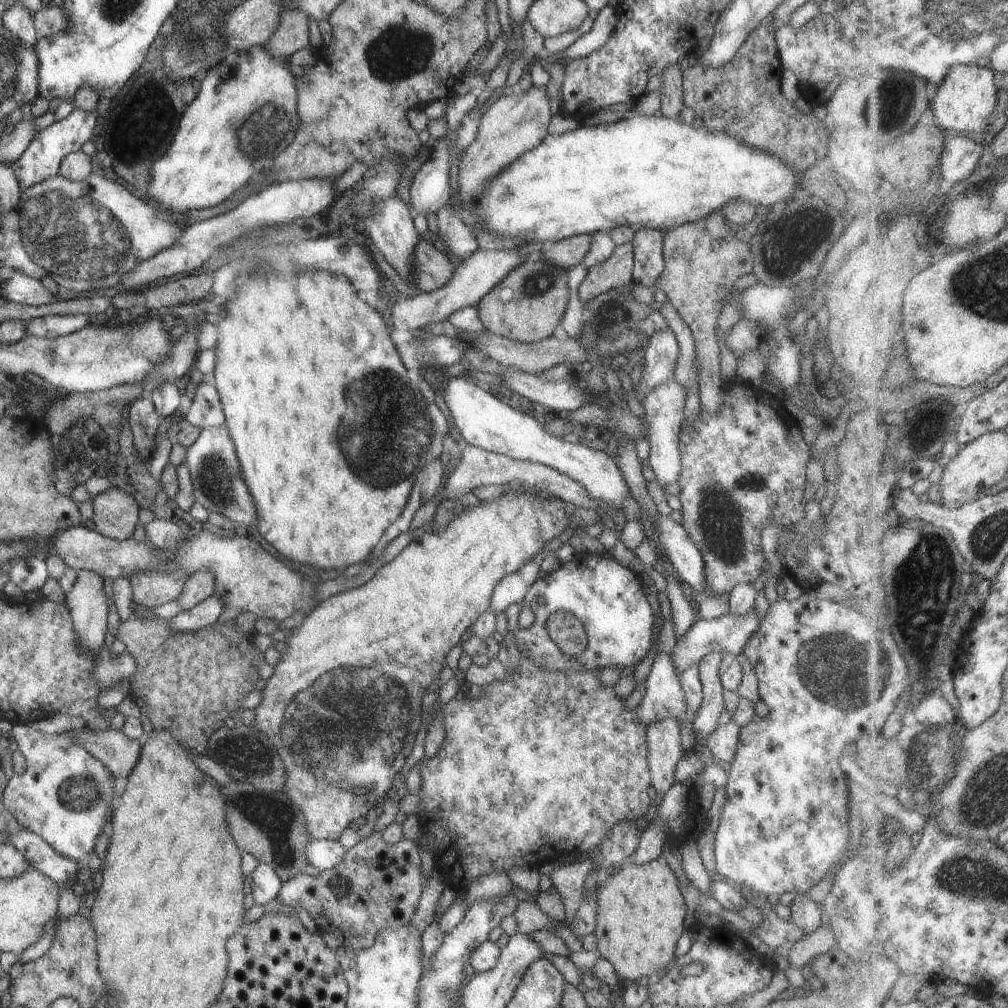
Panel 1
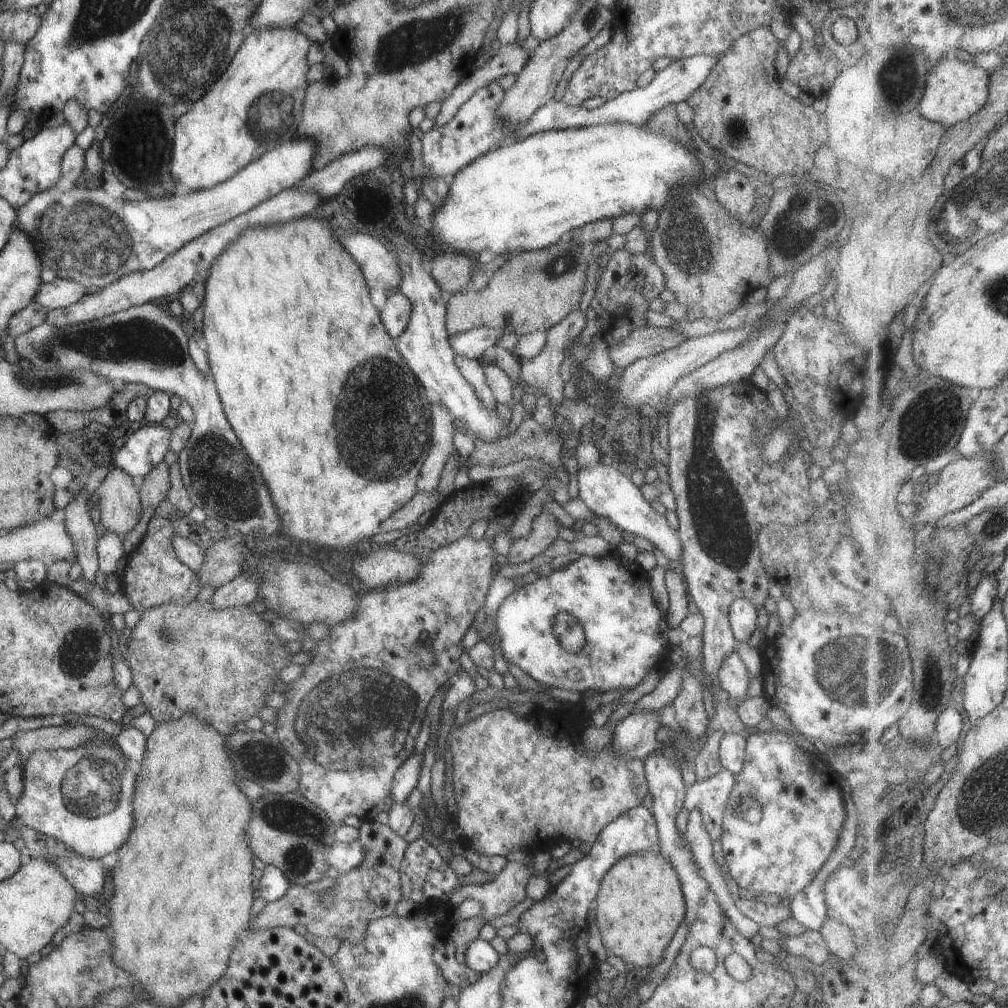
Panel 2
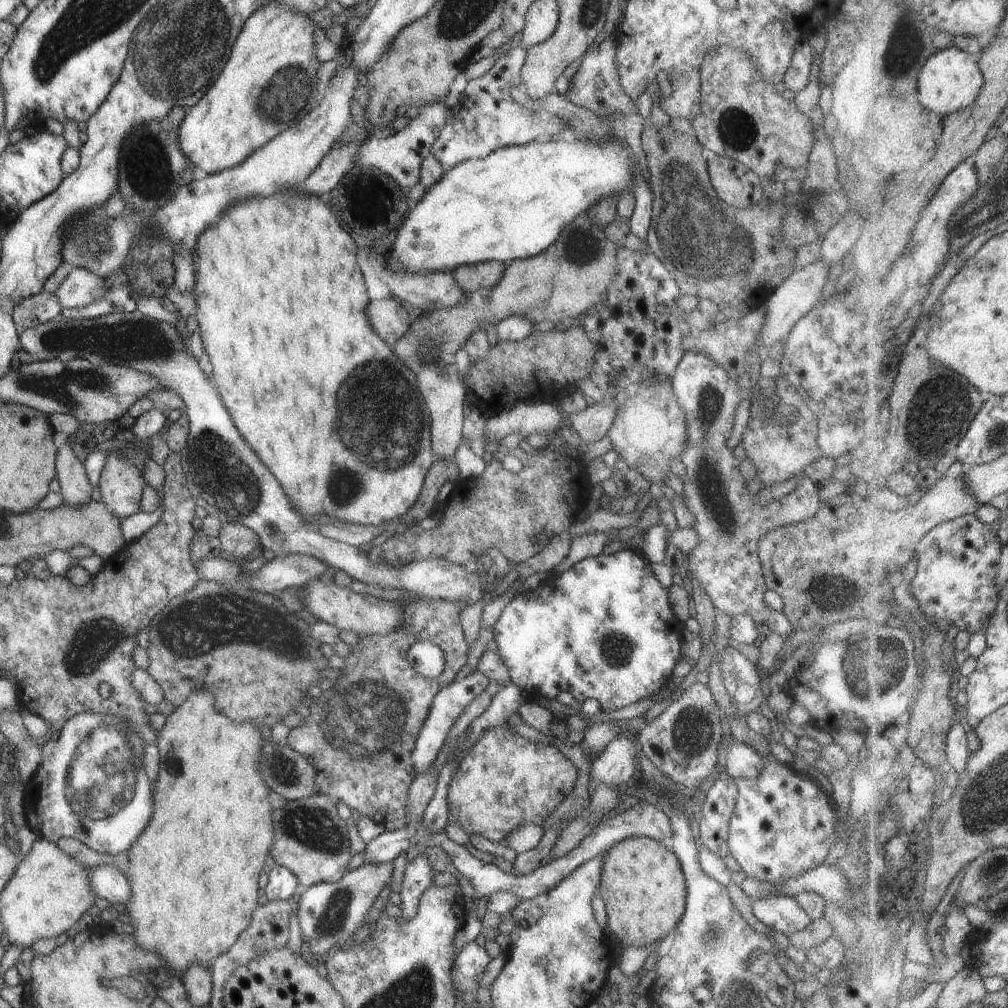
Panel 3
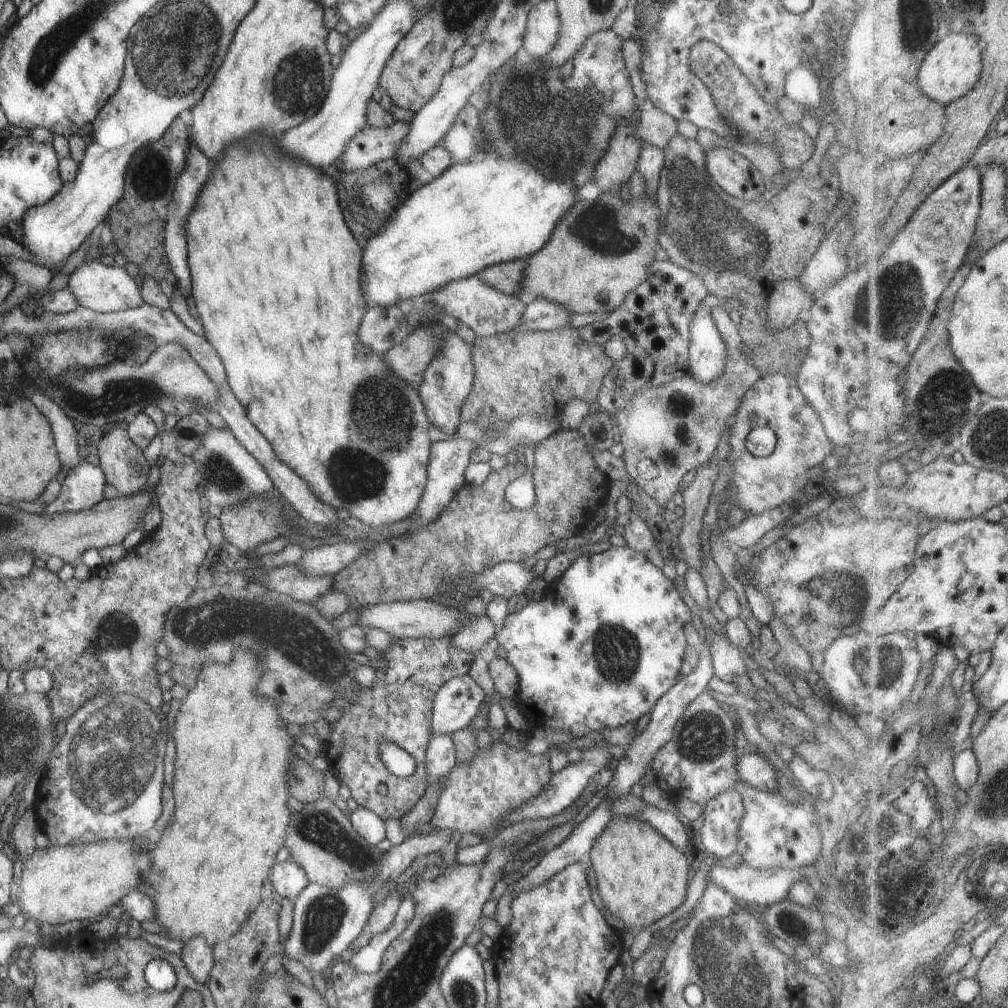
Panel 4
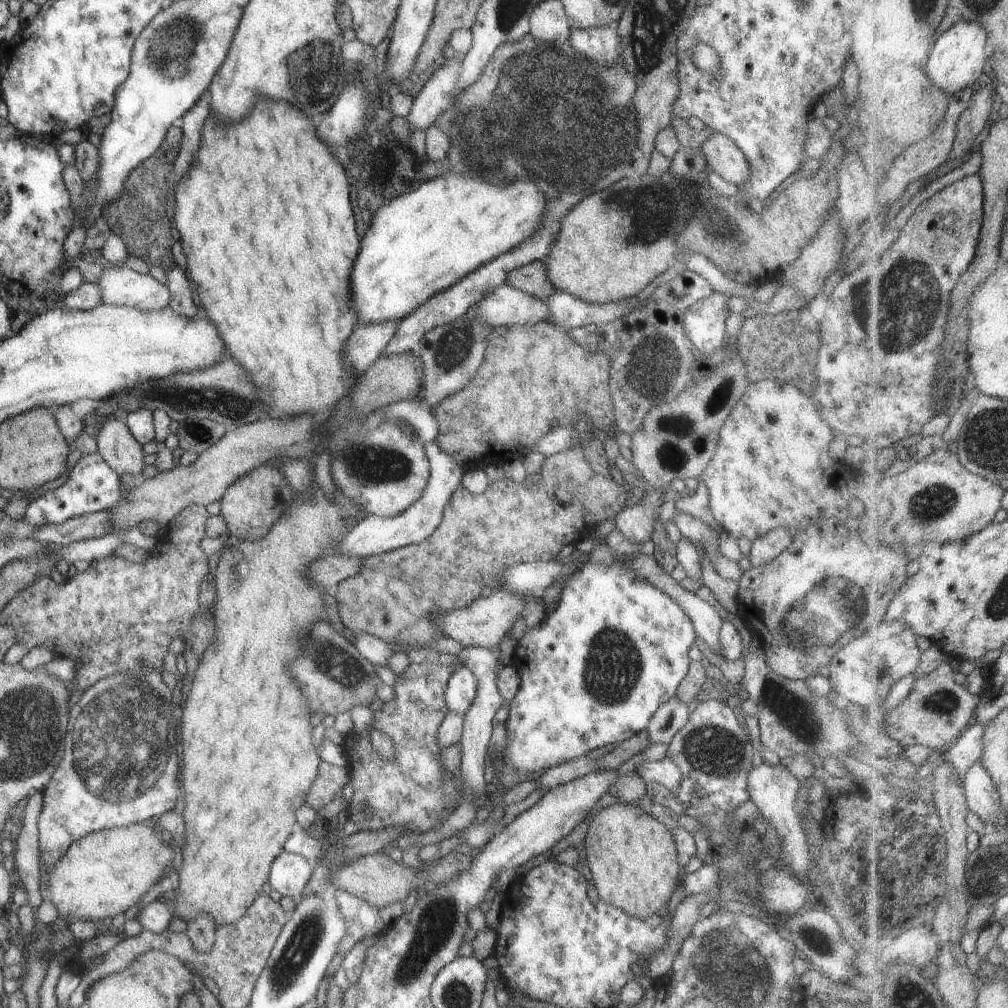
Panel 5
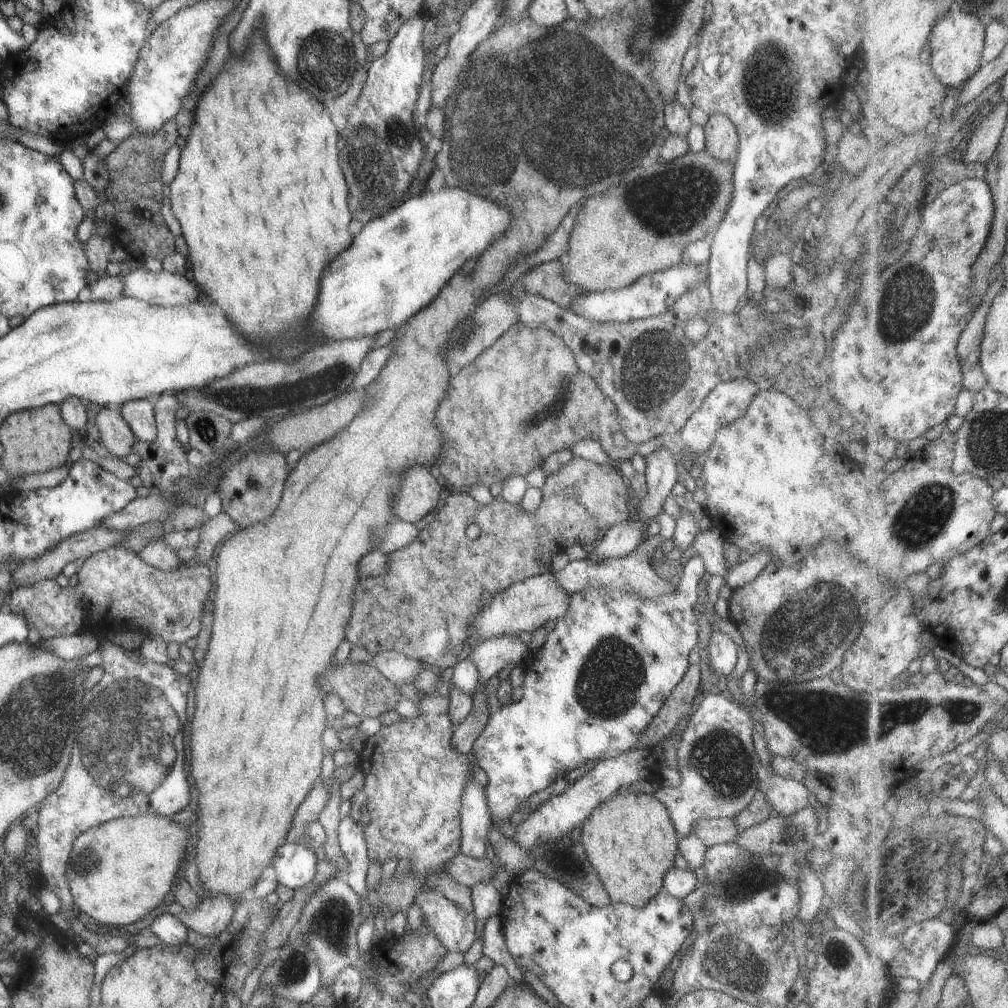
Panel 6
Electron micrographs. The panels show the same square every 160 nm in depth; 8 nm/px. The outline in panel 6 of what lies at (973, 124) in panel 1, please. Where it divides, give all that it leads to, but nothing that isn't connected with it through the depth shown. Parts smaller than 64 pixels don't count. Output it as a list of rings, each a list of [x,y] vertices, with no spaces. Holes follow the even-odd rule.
[[[963,12],[947,13],[932,28],[930,36],[931,65],[939,80],[947,87],[961,86],[965,80],[973,78],[985,60],[986,26],[973,14]]]

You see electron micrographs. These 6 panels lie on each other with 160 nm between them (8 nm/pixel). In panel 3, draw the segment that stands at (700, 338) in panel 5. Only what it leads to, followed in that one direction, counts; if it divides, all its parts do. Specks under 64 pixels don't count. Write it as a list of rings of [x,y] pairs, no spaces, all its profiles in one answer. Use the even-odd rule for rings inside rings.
[[[686,350],[679,359],[670,381],[676,401],[680,404],[680,411],[684,412],[684,423],[686,424],[686,448],[679,458],[681,465],[685,468],[685,478],[682,484],[683,497],[681,498],[683,498],[683,504],[686,508],[695,516],[695,526],[692,529],[697,532],[700,538],[695,548],[687,553],[689,575],[701,583],[715,612],[721,611],[729,616],[749,615],[756,625],[767,626],[770,634],[774,633],[791,641],[794,632],[787,617],[782,612],[771,610],[763,604],[763,592],[767,588],[761,574],[757,541],[770,529],[805,520],[817,512],[820,503],[817,497],[819,486],[803,476],[797,483],[795,490],[791,490],[781,500],[774,499],[763,507],[756,504],[755,495],[749,496],[745,489],[746,483],[739,473],[738,464],[740,462],[735,459],[732,450],[725,446],[725,441],[731,434],[733,414],[735,414],[737,404],[749,397],[752,397],[752,402],[761,389],[757,391],[754,388],[749,390],[740,388],[709,355],[694,350]]]

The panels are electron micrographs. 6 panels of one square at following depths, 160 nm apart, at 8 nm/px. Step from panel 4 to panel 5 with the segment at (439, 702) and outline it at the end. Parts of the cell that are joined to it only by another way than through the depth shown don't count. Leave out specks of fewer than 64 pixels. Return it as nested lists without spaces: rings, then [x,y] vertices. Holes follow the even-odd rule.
[[[459,665],[449,677],[444,699],[448,712],[464,714],[475,696],[476,678],[465,665]]]

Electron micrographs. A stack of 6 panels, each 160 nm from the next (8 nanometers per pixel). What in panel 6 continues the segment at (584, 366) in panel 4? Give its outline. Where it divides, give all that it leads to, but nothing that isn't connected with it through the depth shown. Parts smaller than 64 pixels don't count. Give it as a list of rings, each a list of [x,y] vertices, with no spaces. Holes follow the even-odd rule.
[[[521,322],[510,326],[499,338],[495,339],[495,342],[484,348],[469,364],[462,366],[455,373],[455,376],[450,375],[444,397],[434,412],[434,423],[440,430],[442,440],[435,464],[437,464],[441,476],[447,480],[453,490],[468,490],[472,485],[483,485],[488,488],[493,483],[503,482],[507,477],[520,476],[524,478],[530,470],[541,466],[551,453],[571,450],[572,446],[581,439],[597,441],[614,465],[626,460],[629,461],[635,454],[635,446],[637,445],[625,438],[625,435],[620,430],[616,406],[609,398],[602,394],[598,384],[587,373],[581,372],[578,369],[578,366],[574,363],[574,356],[571,350],[563,344],[563,341],[548,330],[541,327],[530,329]]]

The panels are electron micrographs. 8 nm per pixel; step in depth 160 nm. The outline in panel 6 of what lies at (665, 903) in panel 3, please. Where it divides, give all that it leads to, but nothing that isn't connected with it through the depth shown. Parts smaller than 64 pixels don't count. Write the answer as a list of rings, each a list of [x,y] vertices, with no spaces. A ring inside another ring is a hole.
[[[615,792],[590,810],[577,832],[588,861],[598,874],[611,903],[625,903],[633,908],[641,908],[652,896],[661,892],[662,878],[664,872],[672,866],[679,836],[668,810],[652,794]]]

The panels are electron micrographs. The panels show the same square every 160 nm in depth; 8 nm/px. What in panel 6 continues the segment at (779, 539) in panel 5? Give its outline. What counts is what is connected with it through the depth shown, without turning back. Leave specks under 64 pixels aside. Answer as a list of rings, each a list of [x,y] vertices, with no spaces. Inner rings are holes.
[[[759,548],[755,553],[750,554],[750,557],[744,562],[739,561],[732,567],[729,566],[723,576],[724,582],[731,589],[742,587],[751,582],[771,558],[772,553],[769,548]]]

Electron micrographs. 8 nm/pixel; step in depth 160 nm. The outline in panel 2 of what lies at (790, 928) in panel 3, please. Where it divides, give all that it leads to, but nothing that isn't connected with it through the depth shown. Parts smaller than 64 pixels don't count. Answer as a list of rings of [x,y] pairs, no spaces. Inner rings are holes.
[[[733,896],[734,905],[737,910],[756,922],[758,926],[773,926],[779,924],[781,920],[787,920],[790,916],[790,910],[788,906],[783,906],[781,903],[776,905],[768,905],[757,900],[745,900],[738,896]]]

